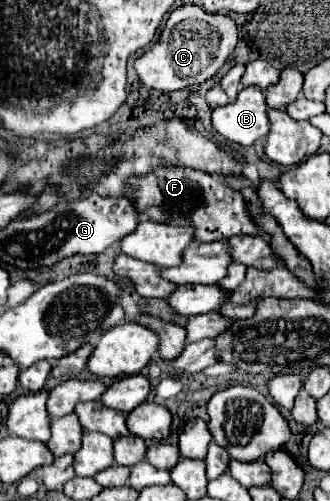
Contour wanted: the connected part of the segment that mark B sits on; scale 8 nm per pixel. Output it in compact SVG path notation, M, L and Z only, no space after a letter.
M242 88L232 104L212 110L212 126L220 136L250 146L270 130L268 104L260 88Z

